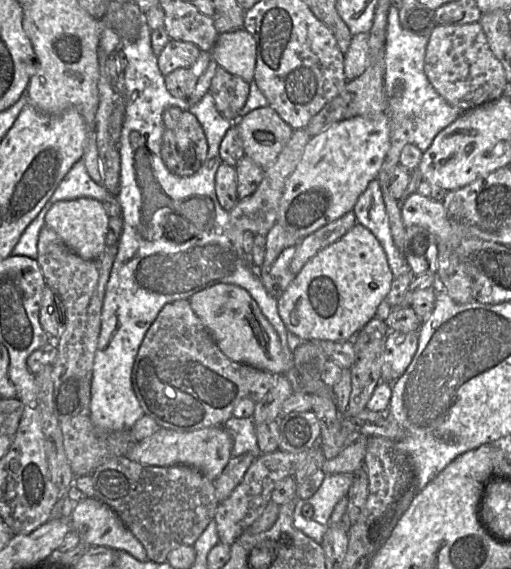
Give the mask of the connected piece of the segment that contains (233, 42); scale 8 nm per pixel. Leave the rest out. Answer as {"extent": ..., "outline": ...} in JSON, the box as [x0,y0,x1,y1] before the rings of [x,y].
{"extent":[210,28,256,83],"outline":[[[244,28],[219,34],[210,53],[219,67],[248,83],[254,80],[256,42]]]}

